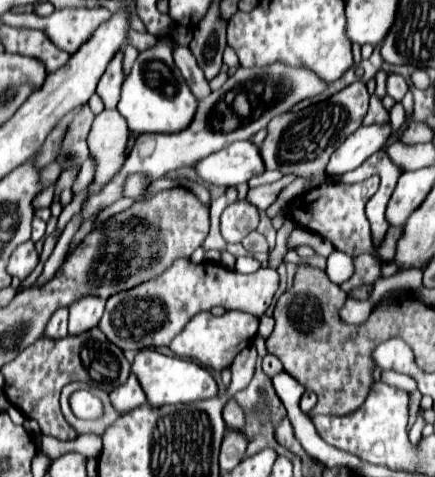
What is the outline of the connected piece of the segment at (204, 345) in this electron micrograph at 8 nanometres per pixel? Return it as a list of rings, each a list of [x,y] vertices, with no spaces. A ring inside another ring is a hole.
[[[227,311],[221,317],[215,317],[211,313],[199,313],[171,341],[169,349],[177,357],[193,359],[193,361],[199,361],[203,367],[220,371],[231,365],[231,359],[235,359],[235,355],[239,351],[243,351],[247,345],[251,345],[253,337],[257,333],[257,327],[259,327],[259,319],[255,315],[241,313],[241,311]]]

